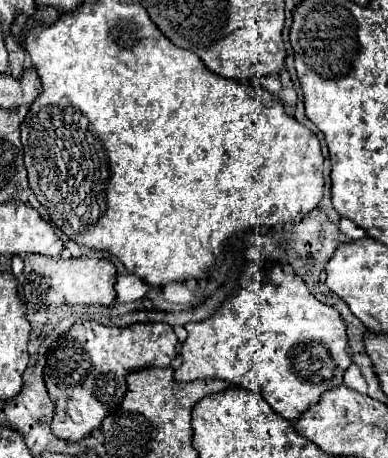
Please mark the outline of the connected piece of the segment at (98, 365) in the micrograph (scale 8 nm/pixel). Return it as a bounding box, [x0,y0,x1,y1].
[44,321,178,441]

